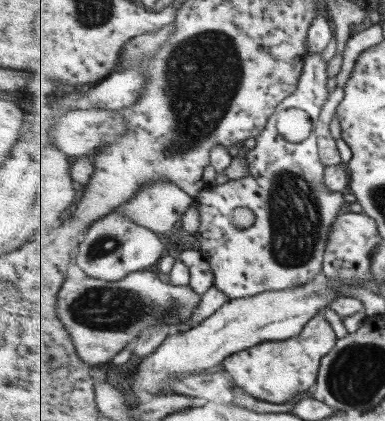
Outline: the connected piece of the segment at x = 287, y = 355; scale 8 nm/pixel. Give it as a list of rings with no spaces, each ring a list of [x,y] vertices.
[[[318,312],[305,330],[288,340],[270,340],[256,347],[237,352],[224,362],[225,372],[245,393],[272,404],[286,404],[291,395],[308,392],[318,382],[322,359],[337,346],[338,336],[326,320],[324,312]]]

